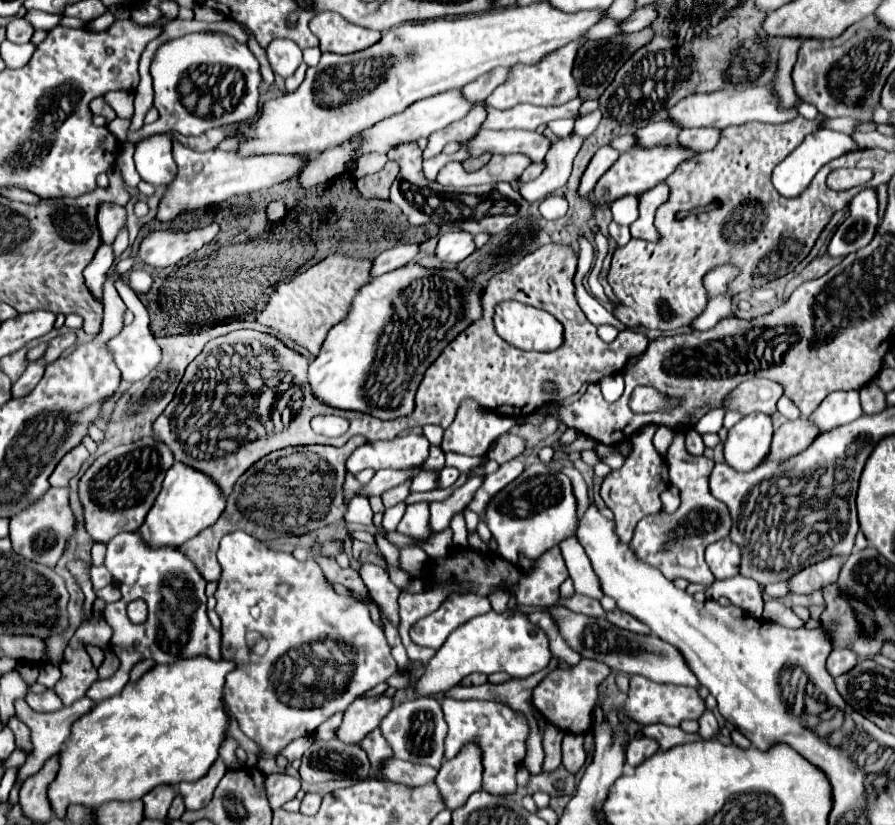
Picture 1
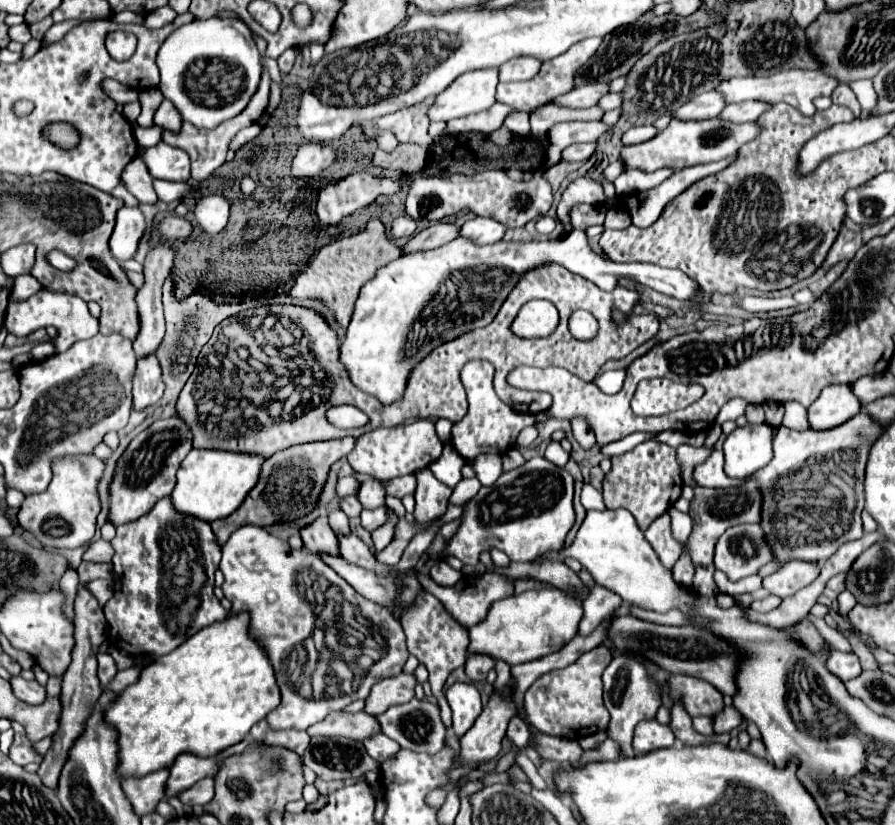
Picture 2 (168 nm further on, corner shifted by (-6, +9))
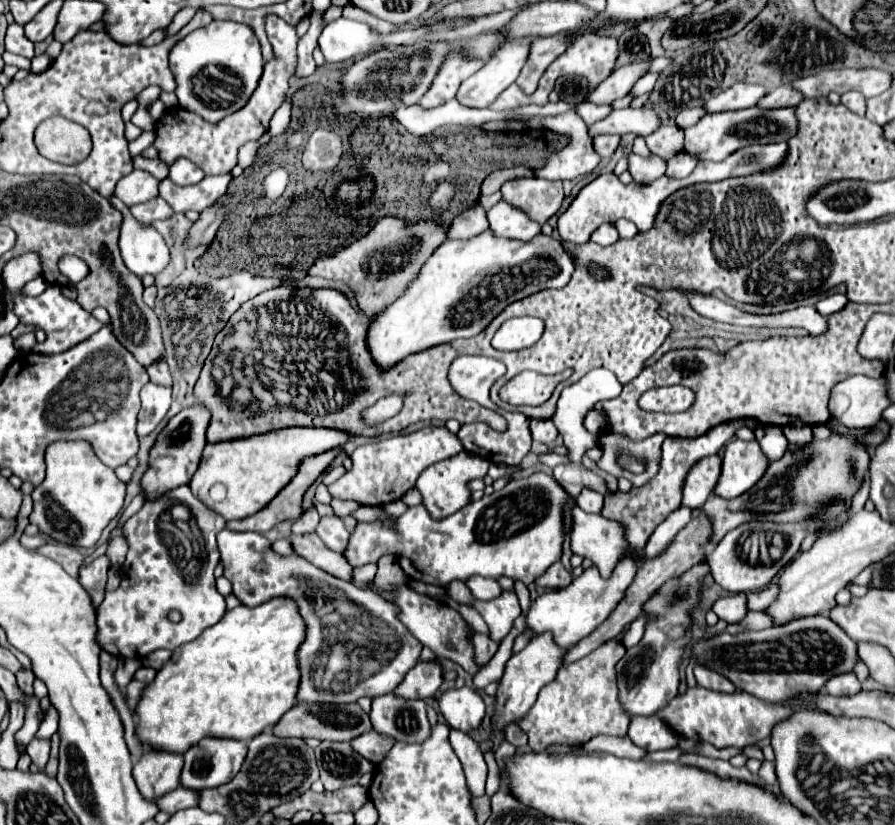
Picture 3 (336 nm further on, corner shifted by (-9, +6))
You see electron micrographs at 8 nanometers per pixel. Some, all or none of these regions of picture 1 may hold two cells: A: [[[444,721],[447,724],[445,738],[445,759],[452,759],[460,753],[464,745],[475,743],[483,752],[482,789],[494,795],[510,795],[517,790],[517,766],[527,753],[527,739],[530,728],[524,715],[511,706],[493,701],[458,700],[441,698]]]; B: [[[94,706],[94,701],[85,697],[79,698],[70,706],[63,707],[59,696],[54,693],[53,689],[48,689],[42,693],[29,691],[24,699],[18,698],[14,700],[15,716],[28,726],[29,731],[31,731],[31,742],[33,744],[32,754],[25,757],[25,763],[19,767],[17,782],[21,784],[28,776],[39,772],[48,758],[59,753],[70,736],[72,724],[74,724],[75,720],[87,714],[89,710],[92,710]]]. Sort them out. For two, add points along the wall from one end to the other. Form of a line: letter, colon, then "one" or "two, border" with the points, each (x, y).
A: one
B: two, border (24, 699), (34, 710), (40, 712), (49, 712), (63, 707)

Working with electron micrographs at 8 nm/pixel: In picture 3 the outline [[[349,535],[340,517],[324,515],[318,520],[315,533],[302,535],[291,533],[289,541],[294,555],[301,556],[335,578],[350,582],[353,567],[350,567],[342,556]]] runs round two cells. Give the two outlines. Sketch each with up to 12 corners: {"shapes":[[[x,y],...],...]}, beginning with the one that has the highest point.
{"shapes":[[[336,515],[320,517],[315,533],[337,553],[350,535]],[[291,533],[294,555],[350,582],[353,567],[316,533]]]}

